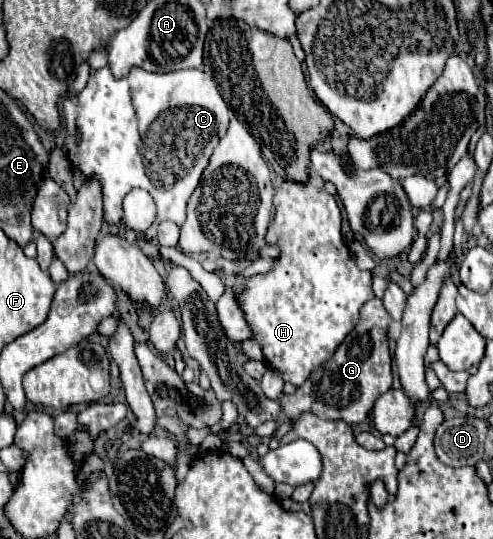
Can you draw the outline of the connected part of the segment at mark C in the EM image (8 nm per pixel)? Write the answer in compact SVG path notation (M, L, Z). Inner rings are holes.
M109 66L91 72L87 86L79 94L67 94L63 100L63 116L65 116L65 146L67 158L75 170L81 170L85 178L97 178L101 184L103 196L103 218L107 224L119 224L123 216L121 202L131 188L147 190L157 204L157 220L149 230L145 230L145 238L153 240L157 236L157 226L163 220L171 220L177 226L185 222L185 206L193 190L197 188L205 166L209 164L209 156L215 144L221 140L223 132L227 132L229 124L229 106L221 98L217 84L211 74L203 70L175 70L175 72L147 72L143 68L131 68L125 78L113 78ZM107 106L133 106L135 116L125 116L113 108L111 112L111 130L113 136L107 134Z

